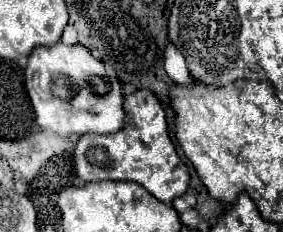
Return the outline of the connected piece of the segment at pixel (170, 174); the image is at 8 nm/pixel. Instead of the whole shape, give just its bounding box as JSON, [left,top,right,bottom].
[75,88,189,204]

